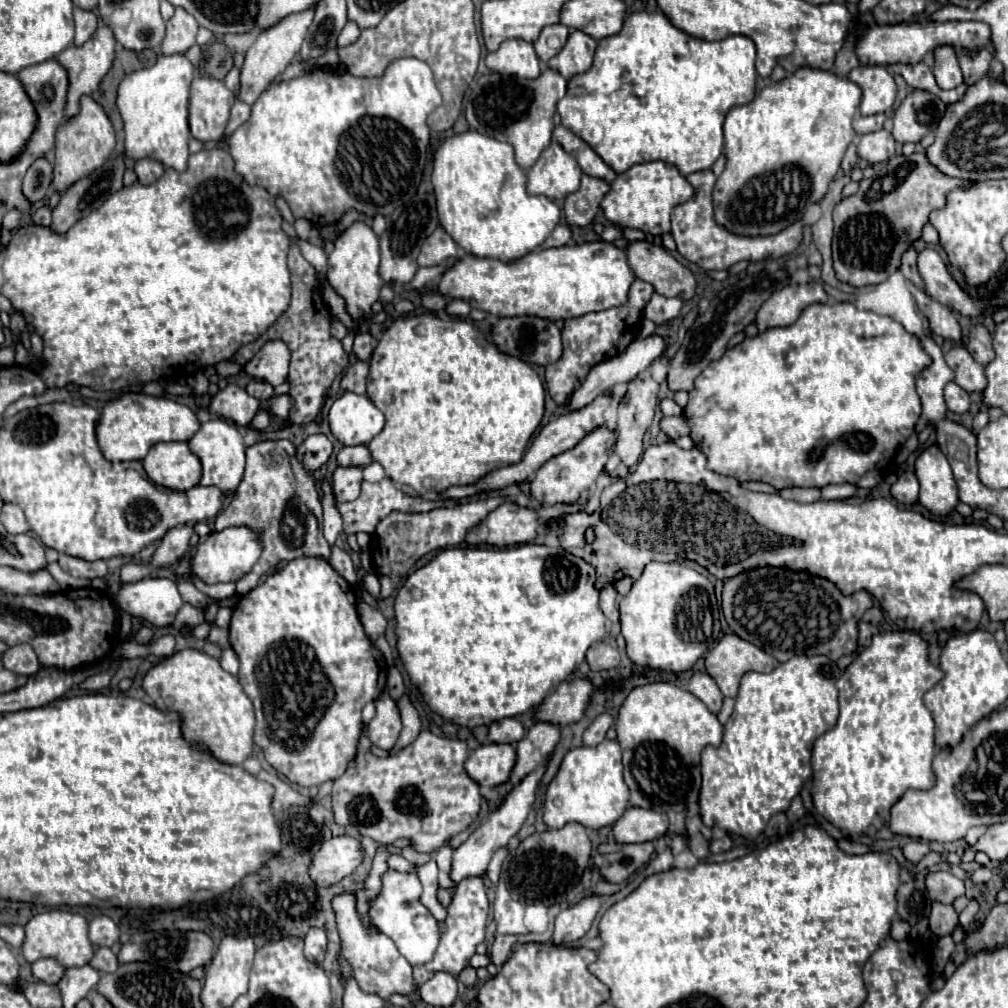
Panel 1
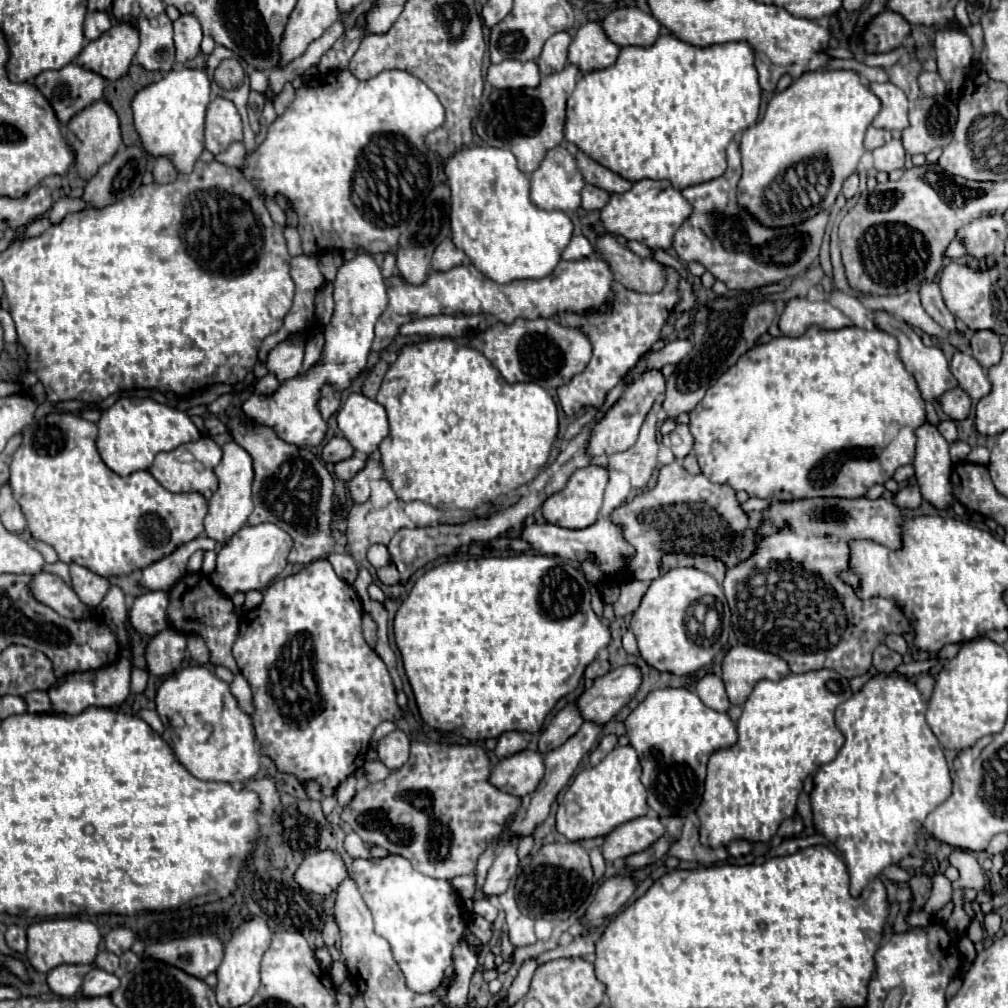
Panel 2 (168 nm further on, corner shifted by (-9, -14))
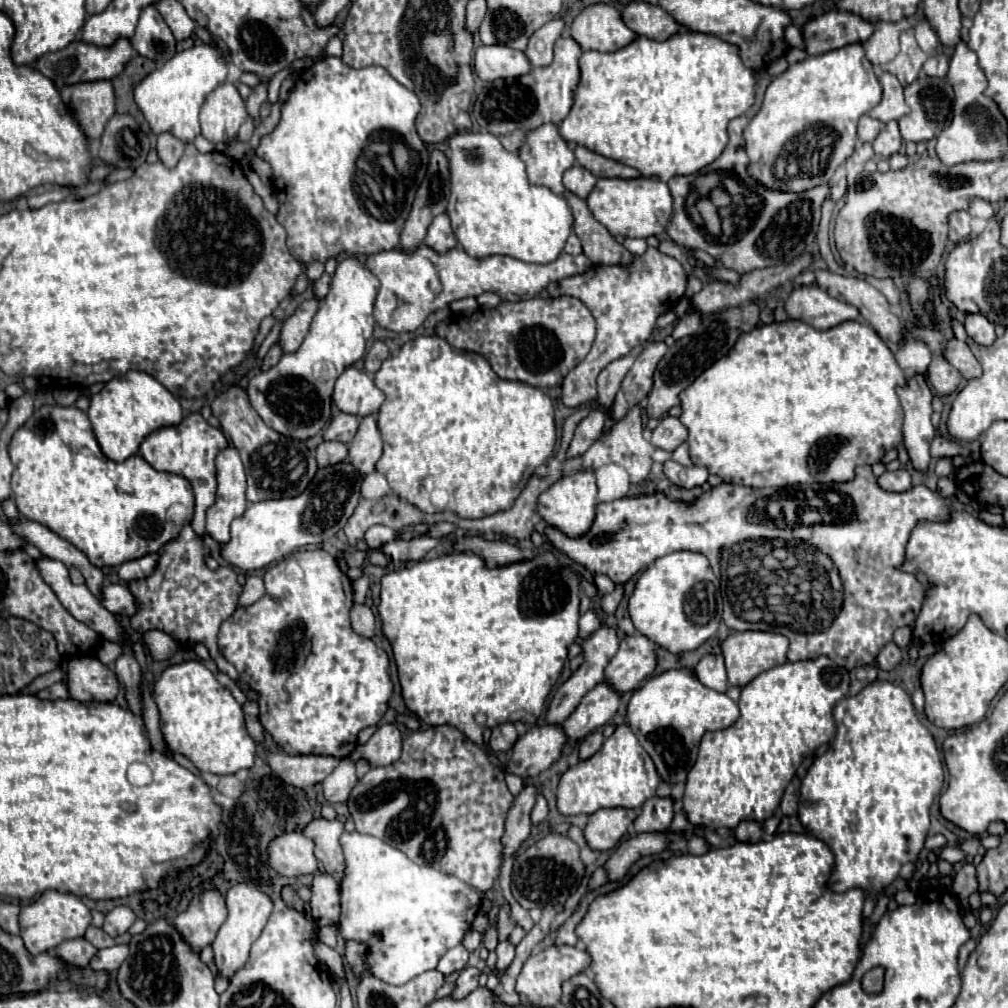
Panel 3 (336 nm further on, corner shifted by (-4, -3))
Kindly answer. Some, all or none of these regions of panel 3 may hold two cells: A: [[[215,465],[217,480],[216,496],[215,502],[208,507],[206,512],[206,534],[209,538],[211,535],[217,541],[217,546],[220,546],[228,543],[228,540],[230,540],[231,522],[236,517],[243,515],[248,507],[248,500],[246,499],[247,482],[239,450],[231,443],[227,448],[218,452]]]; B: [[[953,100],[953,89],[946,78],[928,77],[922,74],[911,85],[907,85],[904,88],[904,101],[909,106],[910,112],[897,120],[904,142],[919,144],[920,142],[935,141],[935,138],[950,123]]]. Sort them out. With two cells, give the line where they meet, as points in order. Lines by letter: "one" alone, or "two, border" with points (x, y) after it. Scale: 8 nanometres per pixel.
A: one
B: one

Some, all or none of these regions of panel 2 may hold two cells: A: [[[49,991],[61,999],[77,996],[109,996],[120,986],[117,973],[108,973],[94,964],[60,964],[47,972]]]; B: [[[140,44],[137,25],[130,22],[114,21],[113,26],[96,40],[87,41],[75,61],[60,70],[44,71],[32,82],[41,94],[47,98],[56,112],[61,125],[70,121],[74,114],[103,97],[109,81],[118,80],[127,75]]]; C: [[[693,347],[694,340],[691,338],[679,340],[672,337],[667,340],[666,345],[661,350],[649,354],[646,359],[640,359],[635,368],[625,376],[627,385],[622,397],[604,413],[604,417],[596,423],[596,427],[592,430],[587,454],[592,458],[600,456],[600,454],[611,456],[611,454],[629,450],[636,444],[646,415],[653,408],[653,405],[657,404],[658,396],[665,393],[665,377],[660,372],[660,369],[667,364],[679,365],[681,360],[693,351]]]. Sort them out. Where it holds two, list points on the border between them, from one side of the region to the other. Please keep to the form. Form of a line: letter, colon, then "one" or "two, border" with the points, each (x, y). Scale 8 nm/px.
A: two, border (94, 967), (83, 977), (80, 995)
B: two, border (75, 61), (101, 74), (108, 81)
C: two, border (659, 369), (648, 368), (627, 383)

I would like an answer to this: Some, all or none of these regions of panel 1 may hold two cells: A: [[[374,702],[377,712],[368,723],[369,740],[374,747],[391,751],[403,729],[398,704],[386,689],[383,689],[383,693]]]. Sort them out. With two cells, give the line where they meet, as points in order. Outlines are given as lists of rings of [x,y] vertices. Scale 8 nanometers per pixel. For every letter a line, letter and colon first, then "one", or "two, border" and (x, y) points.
A: one

